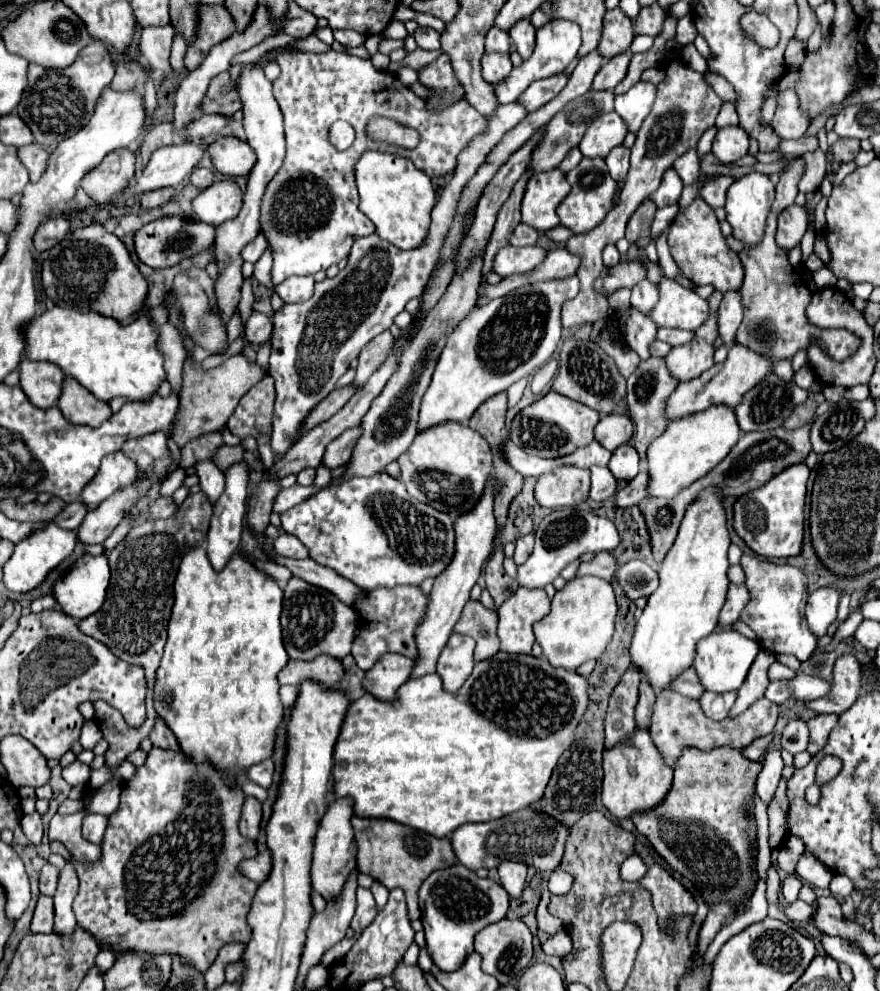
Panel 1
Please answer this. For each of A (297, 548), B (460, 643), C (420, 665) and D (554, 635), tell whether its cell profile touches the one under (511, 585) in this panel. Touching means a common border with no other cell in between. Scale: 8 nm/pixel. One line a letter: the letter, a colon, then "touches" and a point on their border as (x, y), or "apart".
A: apart
B: apart
C: touches (486, 559)
D: apart

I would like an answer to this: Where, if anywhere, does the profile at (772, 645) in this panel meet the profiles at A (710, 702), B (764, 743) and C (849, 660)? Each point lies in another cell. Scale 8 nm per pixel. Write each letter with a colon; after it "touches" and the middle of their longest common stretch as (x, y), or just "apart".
A: apart
B: apart
C: apart

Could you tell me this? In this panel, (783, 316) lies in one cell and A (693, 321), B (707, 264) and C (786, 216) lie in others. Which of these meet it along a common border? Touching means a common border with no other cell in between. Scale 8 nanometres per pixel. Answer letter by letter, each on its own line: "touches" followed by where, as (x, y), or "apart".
A: apart
B: touches (743, 270)
C: touches (776, 228)

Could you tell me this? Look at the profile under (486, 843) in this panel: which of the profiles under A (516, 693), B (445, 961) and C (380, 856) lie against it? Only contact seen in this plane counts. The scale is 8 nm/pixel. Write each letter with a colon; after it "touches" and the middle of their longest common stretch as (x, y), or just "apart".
A: touches (489, 820)
B: touches (465, 867)
C: touches (452, 849)

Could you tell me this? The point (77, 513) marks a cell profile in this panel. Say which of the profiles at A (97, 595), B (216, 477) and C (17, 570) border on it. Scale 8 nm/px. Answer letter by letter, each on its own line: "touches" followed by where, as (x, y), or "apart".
A: apart
B: apart
C: touches (63, 527)

